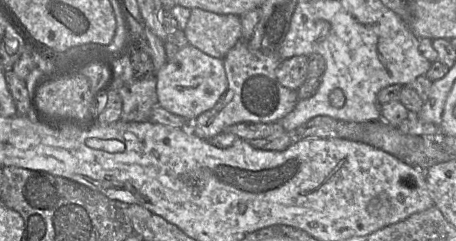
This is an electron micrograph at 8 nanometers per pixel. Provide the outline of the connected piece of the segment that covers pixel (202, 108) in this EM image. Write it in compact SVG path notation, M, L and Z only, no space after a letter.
M186 45L156 73L158 104L167 111L193 121L214 107L228 87L223 59L212 57L193 45Z

